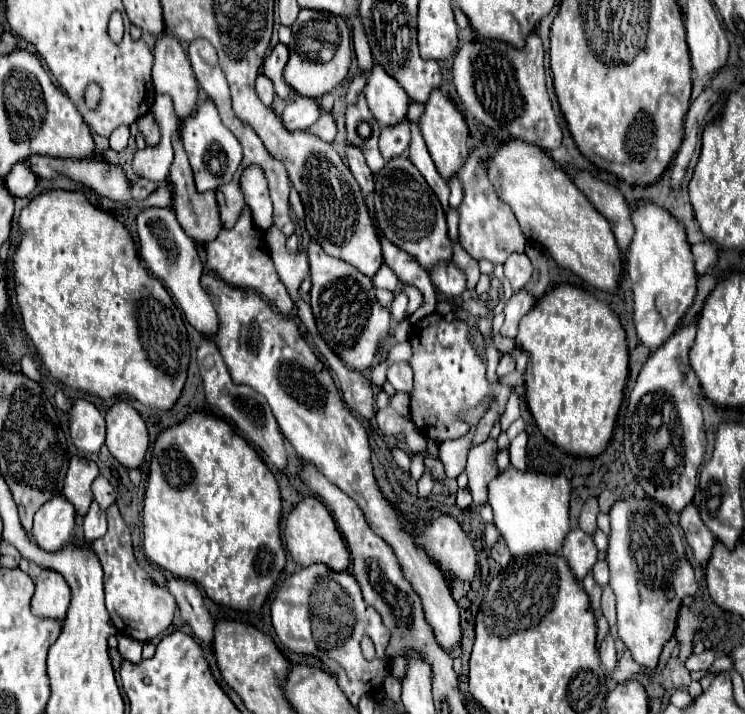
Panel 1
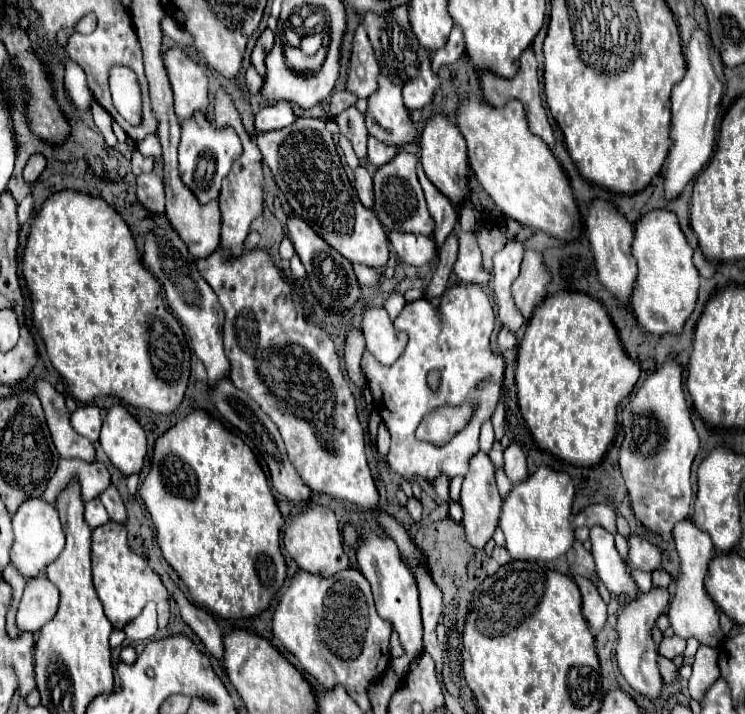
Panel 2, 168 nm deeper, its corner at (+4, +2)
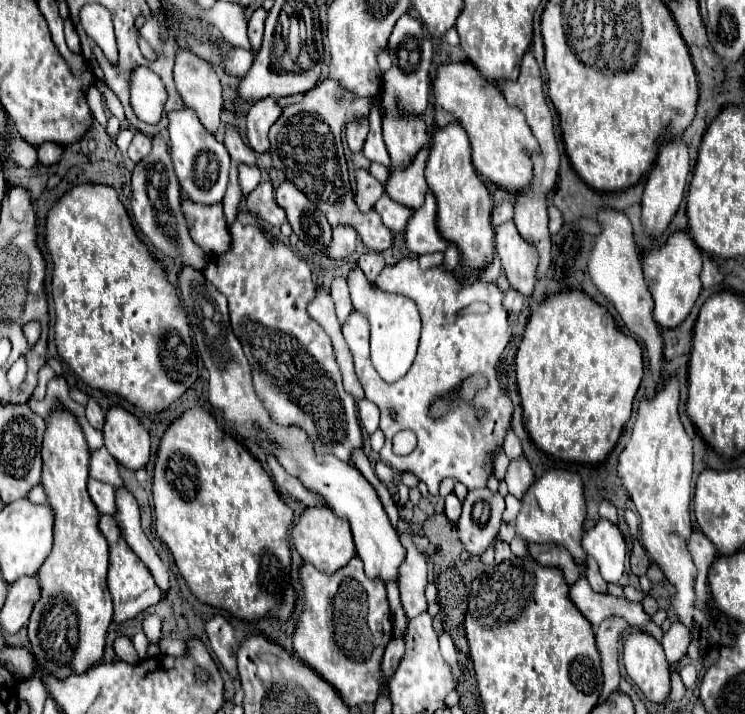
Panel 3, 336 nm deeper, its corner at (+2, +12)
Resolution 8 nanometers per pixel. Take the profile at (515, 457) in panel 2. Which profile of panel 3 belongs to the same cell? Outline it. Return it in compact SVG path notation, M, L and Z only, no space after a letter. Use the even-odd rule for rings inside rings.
M519 458L519 460L513 460L511 466L509 466L509 472L507 472L507 486L509 486L509 494L513 494L515 498L523 498L523 494L527 492L527 488L533 484L535 476L533 476L533 470L529 466L529 462L525 458Z

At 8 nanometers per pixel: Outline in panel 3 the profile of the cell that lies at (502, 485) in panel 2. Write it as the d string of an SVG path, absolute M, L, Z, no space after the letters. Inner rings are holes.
M505 496L505 512L503 512L503 522L513 524L517 514L521 510L521 502L515 496Z

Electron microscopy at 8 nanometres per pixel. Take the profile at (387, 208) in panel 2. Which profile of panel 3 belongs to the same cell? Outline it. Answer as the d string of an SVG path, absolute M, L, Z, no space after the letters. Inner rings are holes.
M421 148L413 162L405 170L391 170L391 176L385 184L385 192L399 204L407 208L419 208L429 190L425 182L425 164L427 164L429 148Z

